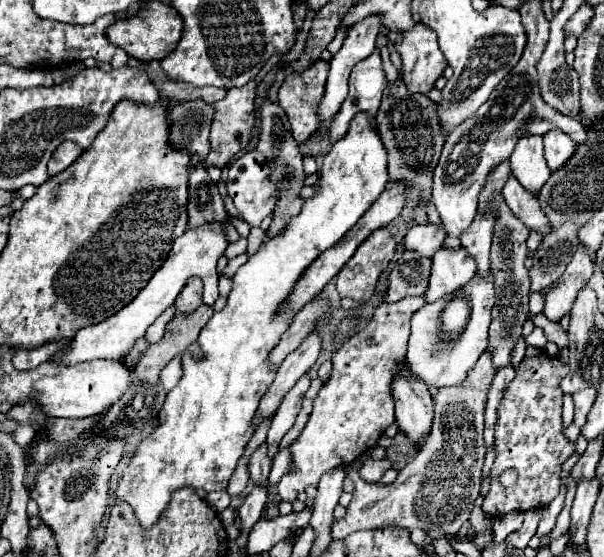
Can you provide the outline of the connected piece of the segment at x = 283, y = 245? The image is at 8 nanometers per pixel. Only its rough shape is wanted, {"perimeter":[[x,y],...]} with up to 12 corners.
{"perimeter":[[372,119],[232,277],[118,481],[142,527],[226,491],[292,289],[388,183]]}

